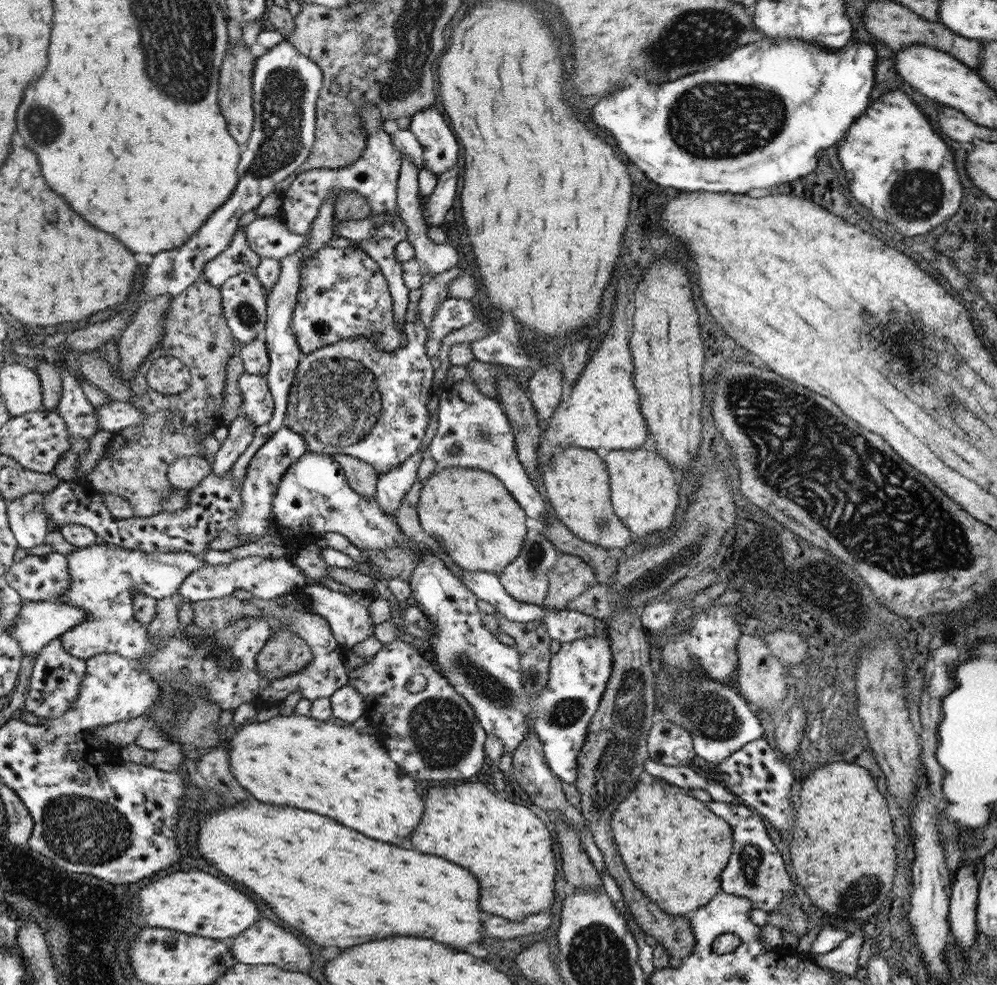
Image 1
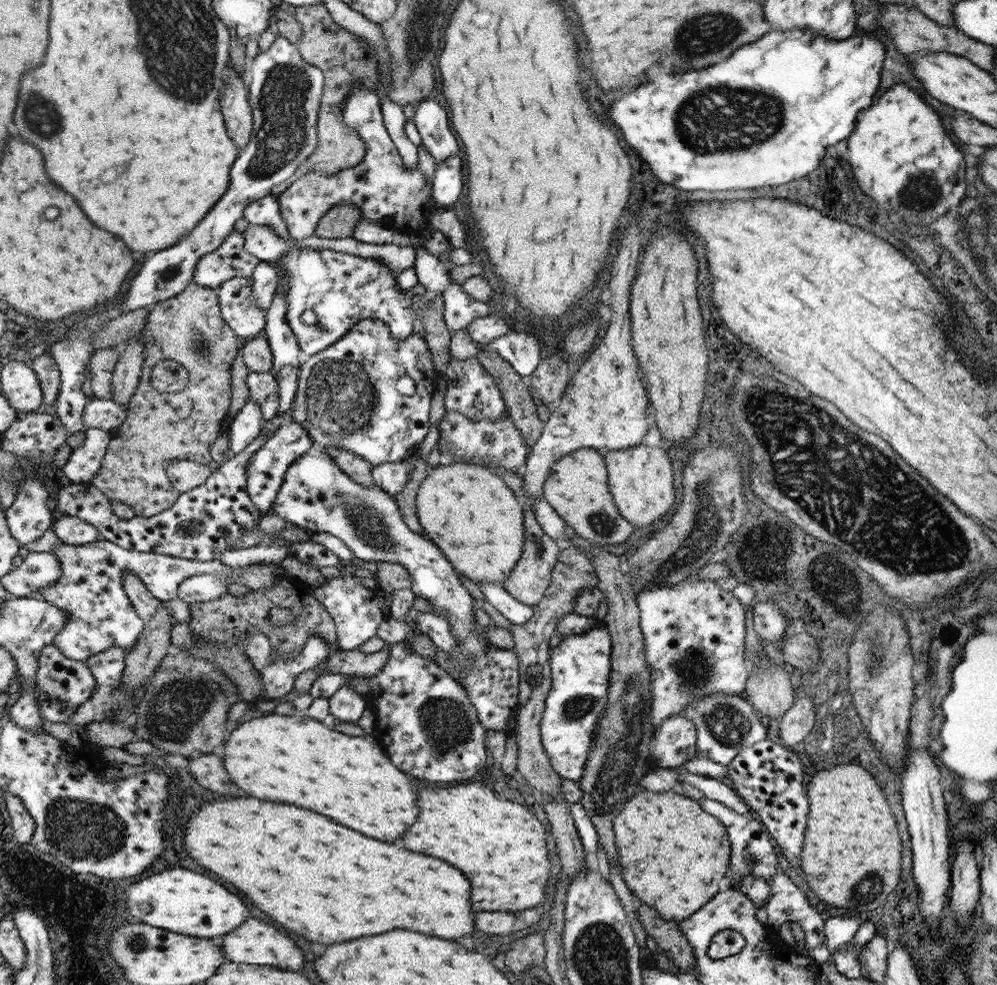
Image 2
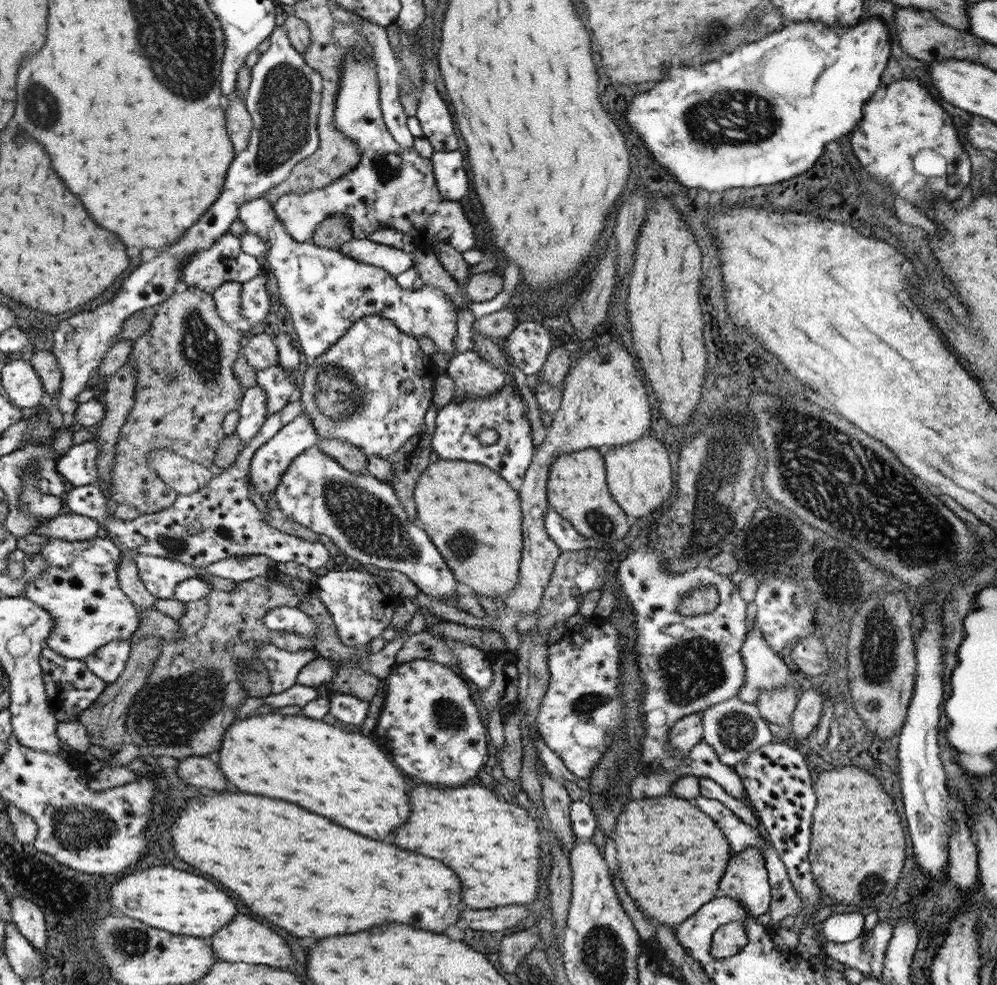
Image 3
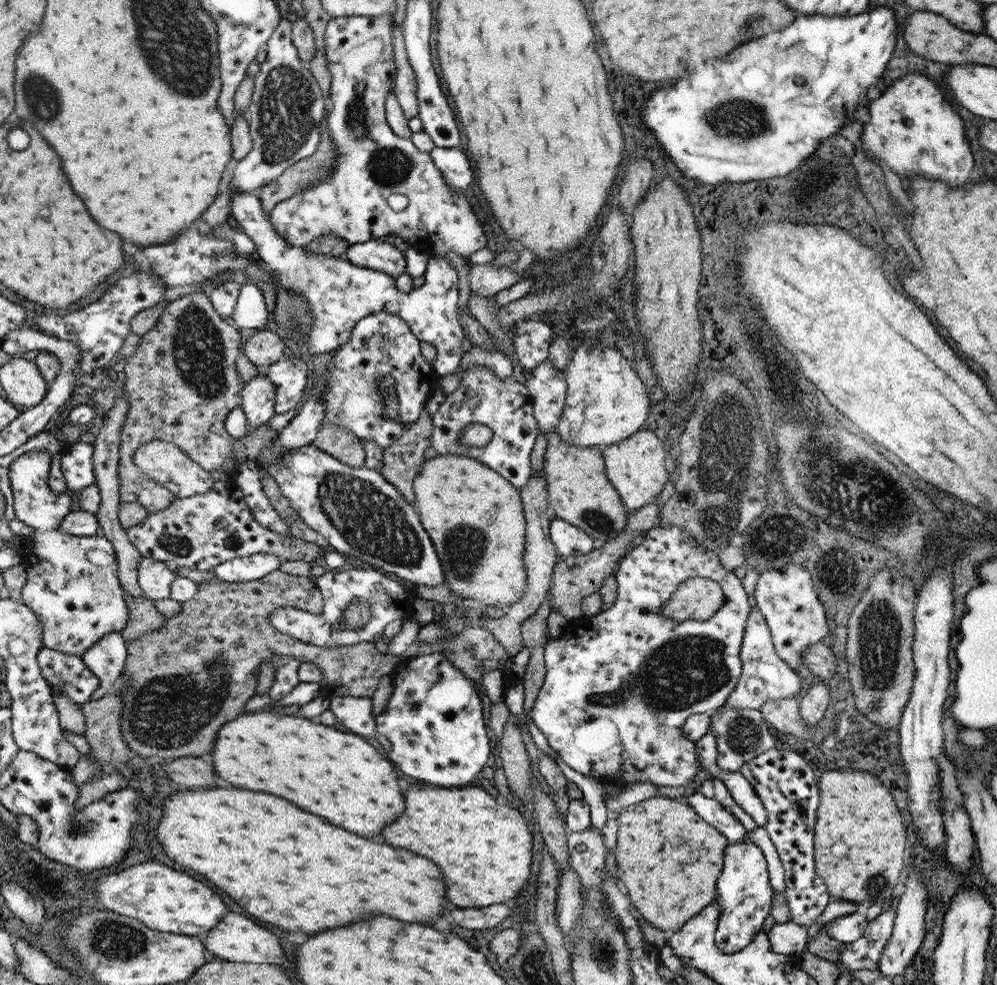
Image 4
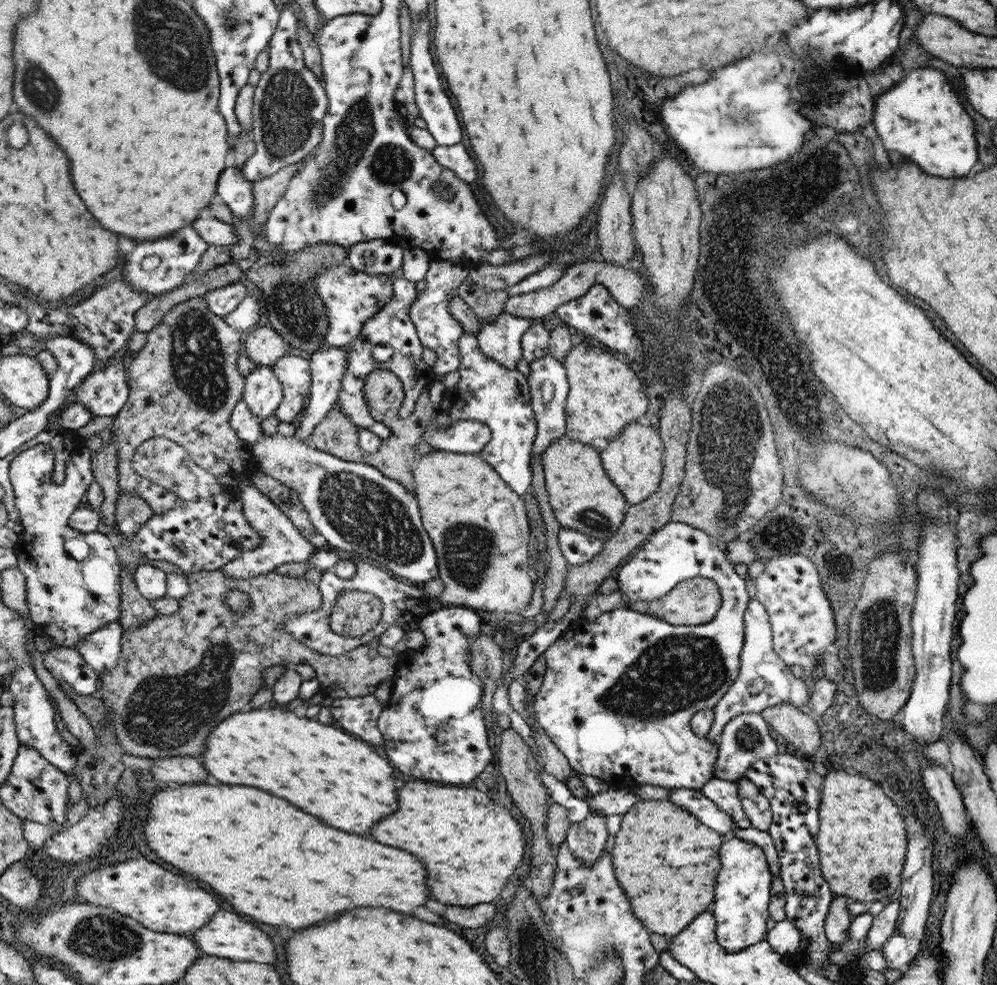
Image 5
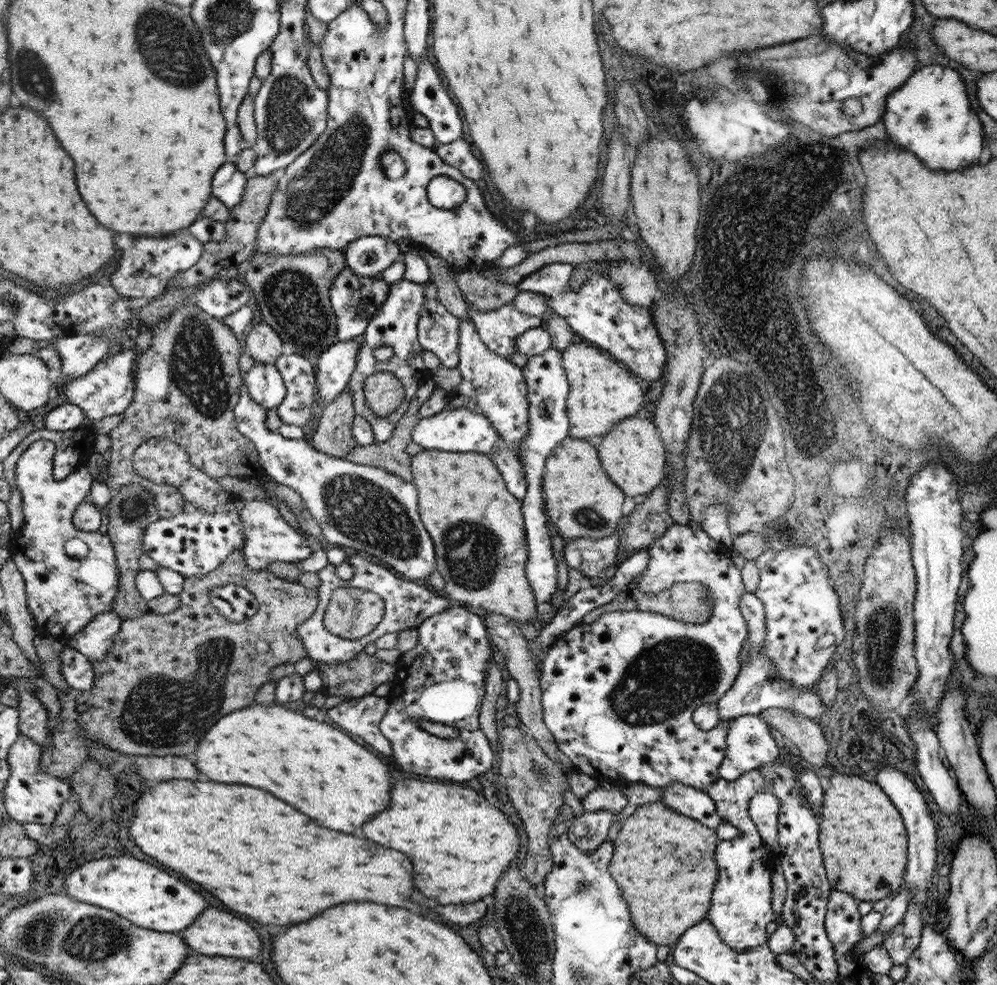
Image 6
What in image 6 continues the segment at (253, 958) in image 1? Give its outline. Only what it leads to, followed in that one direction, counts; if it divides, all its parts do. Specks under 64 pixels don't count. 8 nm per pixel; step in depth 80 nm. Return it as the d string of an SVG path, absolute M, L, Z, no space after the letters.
M206 908L202 916L198 916L196 924L190 924L186 932L186 944L190 944L190 950L206 956L234 956L234 958L258 958L262 954L262 942L258 932L246 924L240 918L234 918L228 912L220 912L214 908Z

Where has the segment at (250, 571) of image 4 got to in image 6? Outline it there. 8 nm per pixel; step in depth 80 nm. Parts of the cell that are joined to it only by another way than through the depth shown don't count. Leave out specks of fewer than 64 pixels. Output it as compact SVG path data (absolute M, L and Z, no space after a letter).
M246 500L242 502L239 512L243 532L250 537L250 542L243 546L245 563L254 570L264 570L270 561L304 560L314 552L311 549L310 539L304 538L297 530L292 528L280 514L280 511L271 500Z

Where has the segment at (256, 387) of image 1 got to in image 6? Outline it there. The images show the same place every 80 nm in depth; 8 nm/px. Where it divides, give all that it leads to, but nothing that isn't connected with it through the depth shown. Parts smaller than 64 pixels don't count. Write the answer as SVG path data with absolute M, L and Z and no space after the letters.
M297 354L280 355L275 362L286 385L283 401L277 406L280 420L286 424L308 426L316 410L316 374L308 359Z

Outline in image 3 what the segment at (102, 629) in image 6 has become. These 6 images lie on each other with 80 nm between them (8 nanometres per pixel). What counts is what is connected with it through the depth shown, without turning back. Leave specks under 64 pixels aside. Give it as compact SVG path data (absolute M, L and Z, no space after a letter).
M113 640L84 661L92 674L108 686L121 678L132 648L131 641Z

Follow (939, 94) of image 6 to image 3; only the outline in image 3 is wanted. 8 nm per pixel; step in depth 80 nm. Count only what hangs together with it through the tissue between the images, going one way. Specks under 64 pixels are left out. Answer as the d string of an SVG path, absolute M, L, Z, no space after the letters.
M899 80L889 84L884 98L870 99L865 104L861 122L851 132L851 145L860 160L862 168L872 178L884 178L888 186L894 186L902 199L916 206L918 210L930 210L936 200L930 194L942 194L950 202L958 200L962 190L970 182L970 158L958 138L950 114L934 99L930 90L918 80Z

